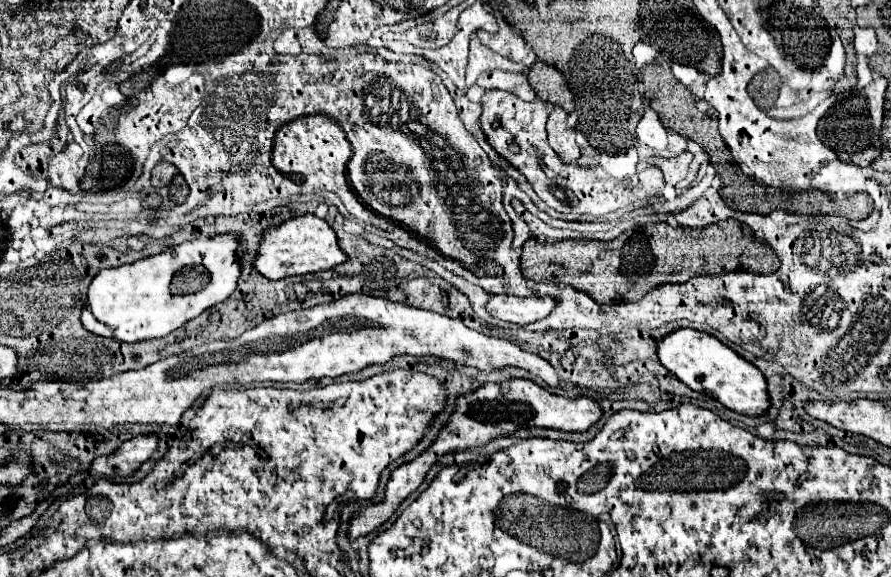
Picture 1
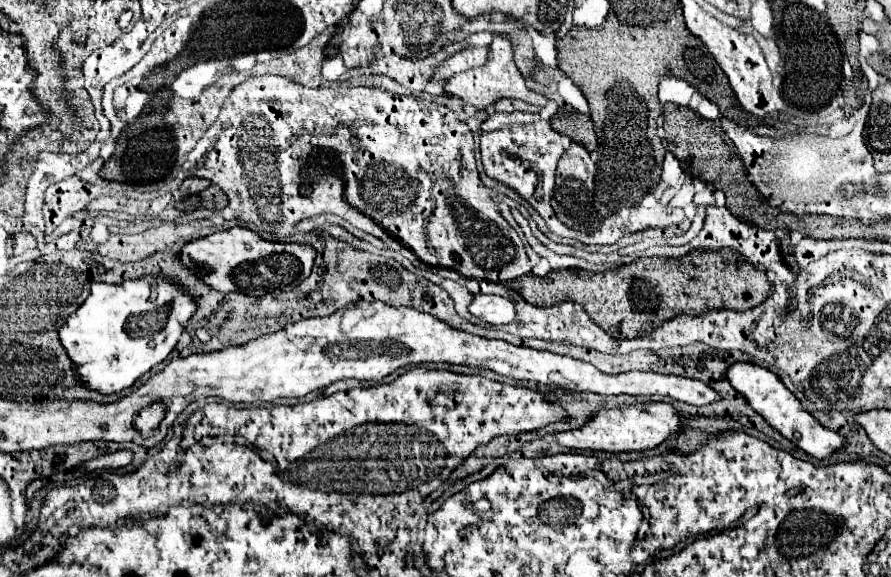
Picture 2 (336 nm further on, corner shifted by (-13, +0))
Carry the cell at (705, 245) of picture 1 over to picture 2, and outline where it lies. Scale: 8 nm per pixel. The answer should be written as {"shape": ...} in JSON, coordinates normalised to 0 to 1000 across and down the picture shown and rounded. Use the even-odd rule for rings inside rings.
{"shape":[[[804,433],[804,437],[774,437],[765,447],[759,451],[743,451],[743,447],[718,447],[712,458],[696,461],[691,468],[664,475],[658,468],[629,468],[629,471],[617,471],[613,482],[604,482],[597,475],[590,475],[581,485],[575,489],[577,503],[584,506],[584,513],[599,527],[599,530],[620,530],[633,520],[649,523],[660,537],[660,548],[678,568],[687,586],[716,586],[732,568],[738,568],[747,555],[761,548],[761,544],[774,544],[774,548],[786,548],[797,537],[842,537],[851,527],[855,527],[862,510],[864,510],[864,489],[857,471],[848,468],[844,458],[840,458],[831,440],[824,433]]]}

